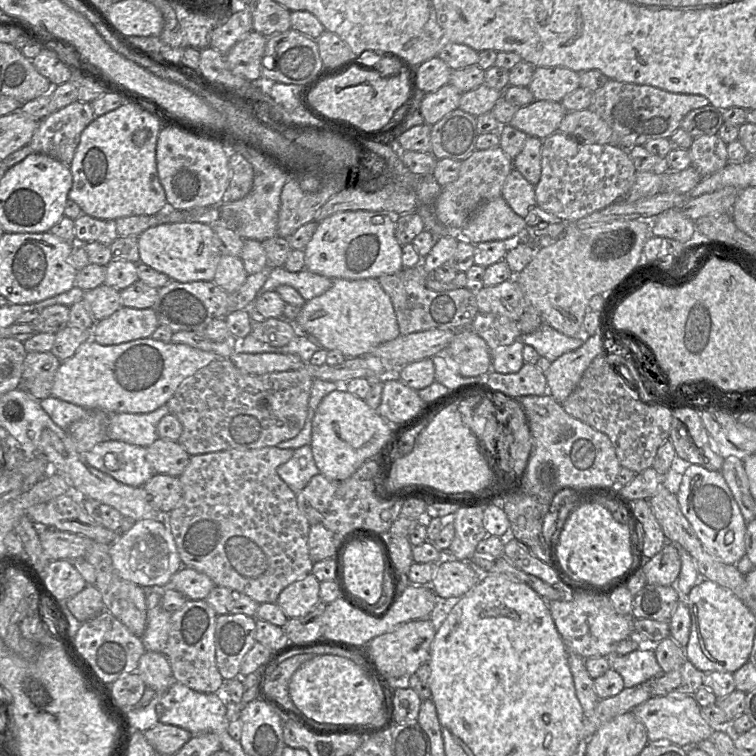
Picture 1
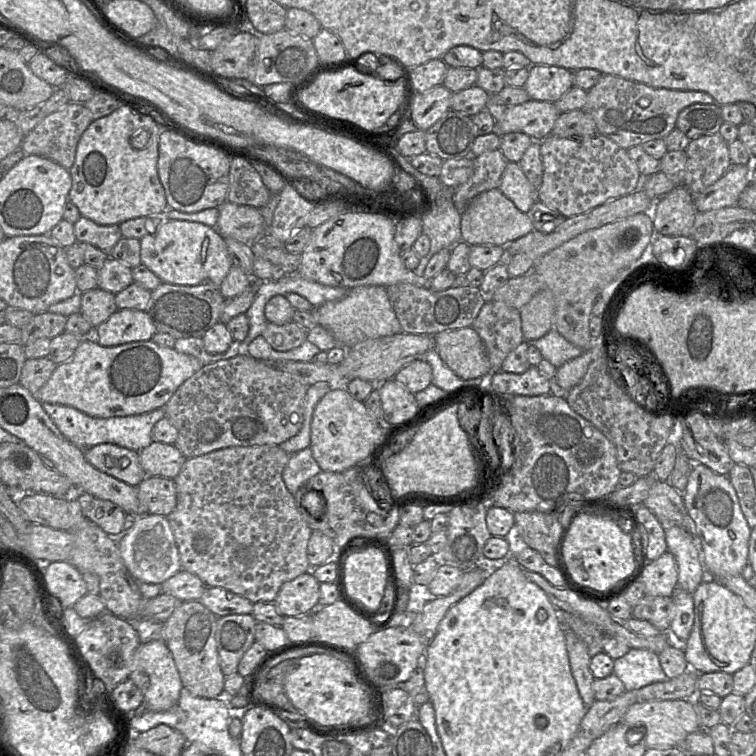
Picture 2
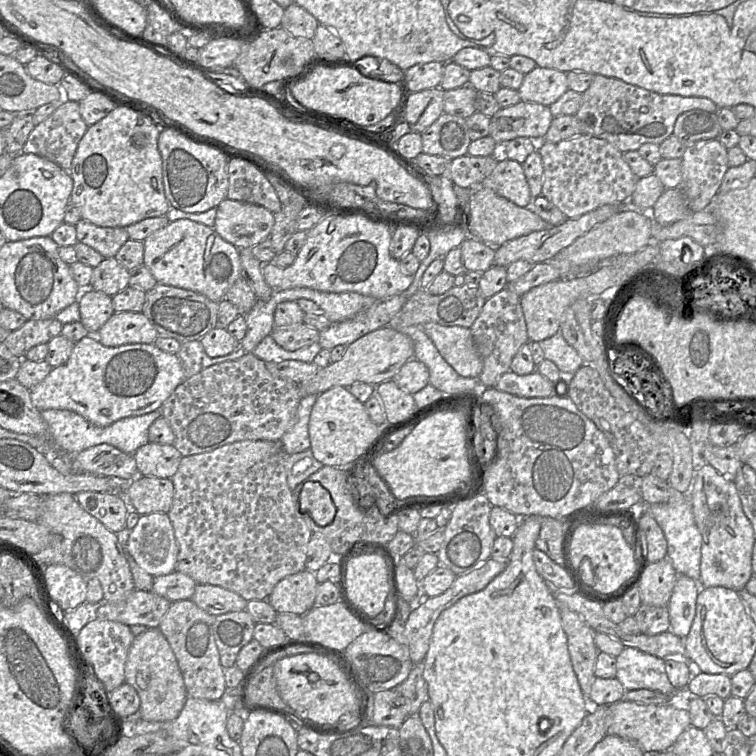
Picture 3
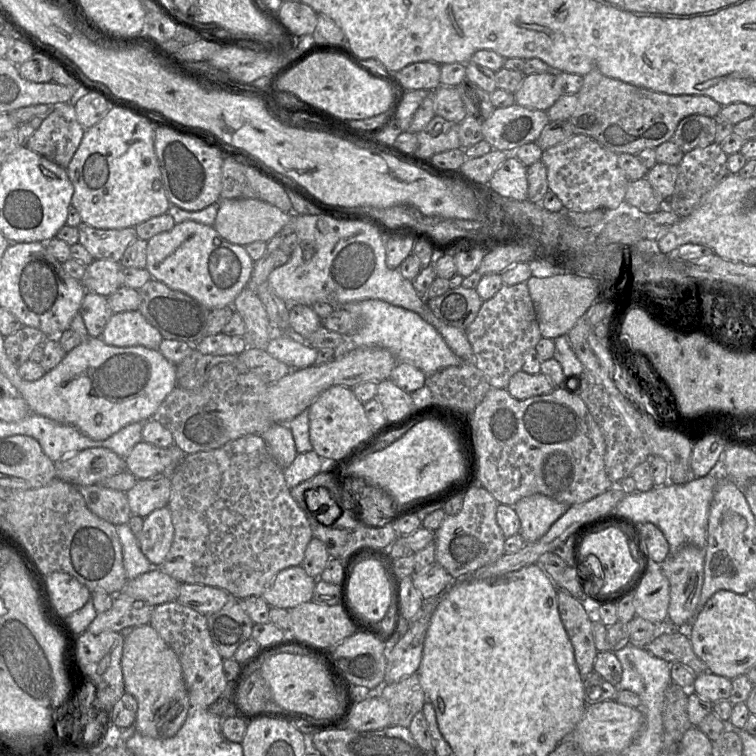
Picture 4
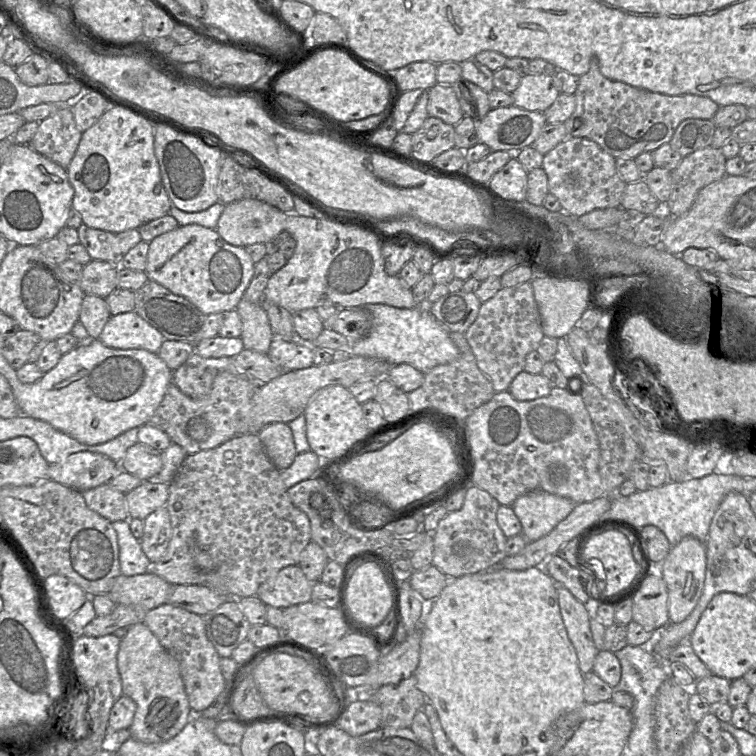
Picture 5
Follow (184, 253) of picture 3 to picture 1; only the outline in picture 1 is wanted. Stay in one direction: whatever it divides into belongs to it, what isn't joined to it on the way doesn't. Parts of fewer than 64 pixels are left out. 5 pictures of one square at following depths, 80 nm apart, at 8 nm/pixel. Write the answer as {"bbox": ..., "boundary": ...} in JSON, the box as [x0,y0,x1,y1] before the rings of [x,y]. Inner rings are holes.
{"bbox":[138,221,221,283],"boundary":[[[192,221],[157,223],[139,235],[138,249],[140,262],[182,283],[213,281],[221,258],[211,225]]]}

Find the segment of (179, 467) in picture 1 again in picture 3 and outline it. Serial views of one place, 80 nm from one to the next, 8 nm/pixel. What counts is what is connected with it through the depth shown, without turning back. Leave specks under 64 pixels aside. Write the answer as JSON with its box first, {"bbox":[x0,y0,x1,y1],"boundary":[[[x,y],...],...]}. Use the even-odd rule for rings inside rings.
{"bbox":[133,442,182,478],"boundary":[[[148,442],[133,454],[138,476],[170,478],[176,473],[182,459],[173,444]]]}

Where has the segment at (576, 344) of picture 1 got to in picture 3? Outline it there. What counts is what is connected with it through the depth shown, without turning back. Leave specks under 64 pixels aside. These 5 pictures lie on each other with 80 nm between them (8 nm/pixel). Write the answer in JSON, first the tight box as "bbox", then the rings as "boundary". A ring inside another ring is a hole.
{"bbox":[539,331,584,376],"boundary":[[[560,331],[539,343],[545,359],[555,363],[563,376],[573,376],[584,365],[582,357],[568,344]]]}

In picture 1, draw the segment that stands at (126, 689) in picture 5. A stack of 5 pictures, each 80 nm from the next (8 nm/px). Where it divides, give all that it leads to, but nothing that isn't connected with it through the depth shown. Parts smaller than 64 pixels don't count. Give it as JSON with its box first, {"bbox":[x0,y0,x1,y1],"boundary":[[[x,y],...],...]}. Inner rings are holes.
{"bbox":[135,651,175,694],"boundary":[[[145,651],[139,659],[138,667],[135,672],[141,676],[146,687],[152,688],[157,694],[165,693],[175,682],[168,658],[163,653]]]}

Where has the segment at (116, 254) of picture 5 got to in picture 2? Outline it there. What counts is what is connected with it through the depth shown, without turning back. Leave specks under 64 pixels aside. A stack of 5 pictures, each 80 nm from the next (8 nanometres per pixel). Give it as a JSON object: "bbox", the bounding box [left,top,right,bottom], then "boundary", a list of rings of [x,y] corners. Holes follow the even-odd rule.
{"bbox":[74,216,123,253],"boundary":[[[81,216],[74,223],[77,243],[89,243],[109,253],[123,237],[119,225],[100,225]]]}

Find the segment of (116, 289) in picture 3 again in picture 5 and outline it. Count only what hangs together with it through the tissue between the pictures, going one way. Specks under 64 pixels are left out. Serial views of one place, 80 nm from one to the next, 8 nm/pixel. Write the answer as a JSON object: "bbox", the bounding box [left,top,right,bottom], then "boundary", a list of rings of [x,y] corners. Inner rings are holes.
{"bbox":[79,259,118,298],"boundary":[[[92,259],[83,267],[79,285],[86,294],[107,298],[117,288],[118,267],[107,261]]]}

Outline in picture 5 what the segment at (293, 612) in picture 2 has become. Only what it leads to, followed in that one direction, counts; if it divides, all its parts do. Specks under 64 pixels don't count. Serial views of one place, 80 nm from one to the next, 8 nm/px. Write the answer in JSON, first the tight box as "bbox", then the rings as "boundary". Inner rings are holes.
{"bbox":[256,565,313,608],"boundary":[[[289,565],[262,583],[256,596],[266,605],[287,608],[311,601],[313,582],[307,579],[299,565]]]}

